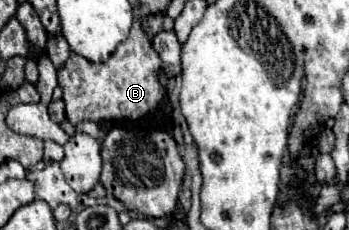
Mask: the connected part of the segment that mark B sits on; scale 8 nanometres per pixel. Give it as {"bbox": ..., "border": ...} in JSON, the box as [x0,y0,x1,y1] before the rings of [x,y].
{"bbox":[58,19,166,125],"border":[[[134,19],[132,23],[128,39],[122,41],[112,53],[112,57],[104,63],[92,63],[72,51],[64,67],[58,69],[58,85],[64,91],[66,119],[72,125],[78,125],[82,121],[104,123],[122,119],[142,119],[158,107],[166,93],[158,79],[160,67],[162,59],[152,49],[152,41],[148,39],[148,35],[144,35],[144,29],[140,27],[138,19]]]}

